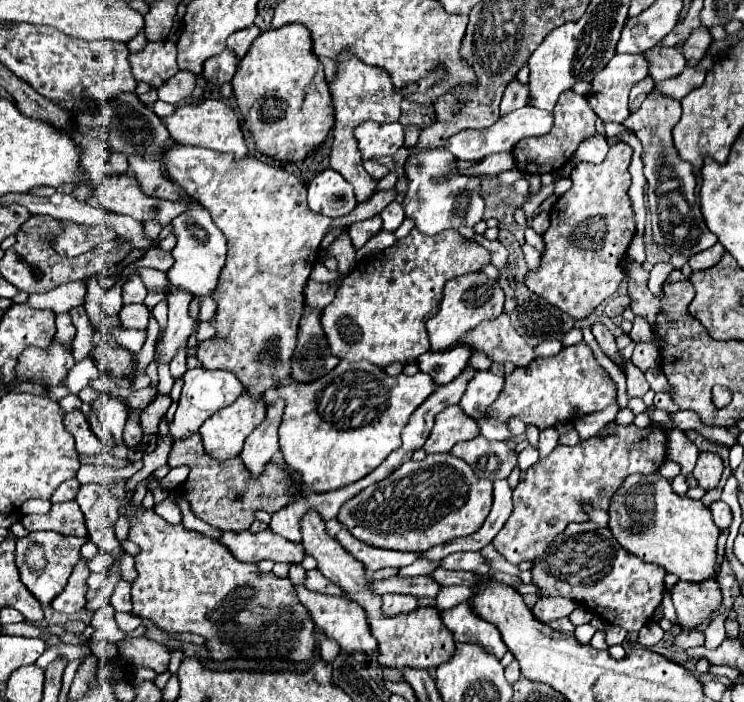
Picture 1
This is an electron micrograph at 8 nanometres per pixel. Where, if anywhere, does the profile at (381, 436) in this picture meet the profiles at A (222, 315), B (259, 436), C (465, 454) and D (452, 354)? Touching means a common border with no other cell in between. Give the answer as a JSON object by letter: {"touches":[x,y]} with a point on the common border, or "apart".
{"A":{"touches":[274,387]},"B":{"touches":[279,423]},"C":"apart","D":{"touches":[430,377]}}

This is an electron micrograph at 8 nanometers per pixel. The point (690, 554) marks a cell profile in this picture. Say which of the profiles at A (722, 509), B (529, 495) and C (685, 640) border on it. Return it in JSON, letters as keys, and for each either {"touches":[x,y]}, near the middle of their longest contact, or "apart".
{"A":{"touches":[712,519]},"B":{"touches":[624,480]},"C":"apart"}

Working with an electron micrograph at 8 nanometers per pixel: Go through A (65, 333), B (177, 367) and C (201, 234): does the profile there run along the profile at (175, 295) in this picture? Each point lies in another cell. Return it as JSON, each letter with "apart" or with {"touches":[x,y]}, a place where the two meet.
{"A":"apart","B":{"touches":[176,354]},"C":{"touches":[183,289]}}

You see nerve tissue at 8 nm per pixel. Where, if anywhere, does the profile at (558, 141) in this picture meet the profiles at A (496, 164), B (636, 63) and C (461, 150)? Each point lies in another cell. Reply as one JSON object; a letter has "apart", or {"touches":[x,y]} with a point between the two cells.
{"A":{"touches":[514,159]},"B":{"touches":[590,106]},"C":{"touches":[537,135]}}

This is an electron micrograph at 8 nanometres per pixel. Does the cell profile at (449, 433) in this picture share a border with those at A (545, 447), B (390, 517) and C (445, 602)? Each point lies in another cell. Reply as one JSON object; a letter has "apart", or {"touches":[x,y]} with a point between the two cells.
{"A":"apart","B":{"touches":[438,452]},"C":"apart"}

